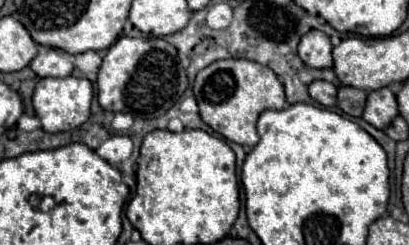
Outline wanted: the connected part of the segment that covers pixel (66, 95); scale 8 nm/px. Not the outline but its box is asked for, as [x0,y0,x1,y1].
[32,78,92,134]

